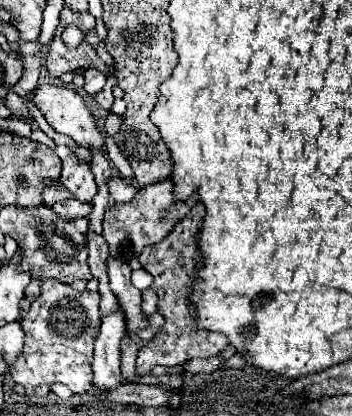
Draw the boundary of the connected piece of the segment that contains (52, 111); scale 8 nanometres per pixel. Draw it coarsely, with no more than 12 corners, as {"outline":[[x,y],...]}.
{"outline":[[42,84],[28,100],[56,132],[104,146],[78,92]]}

